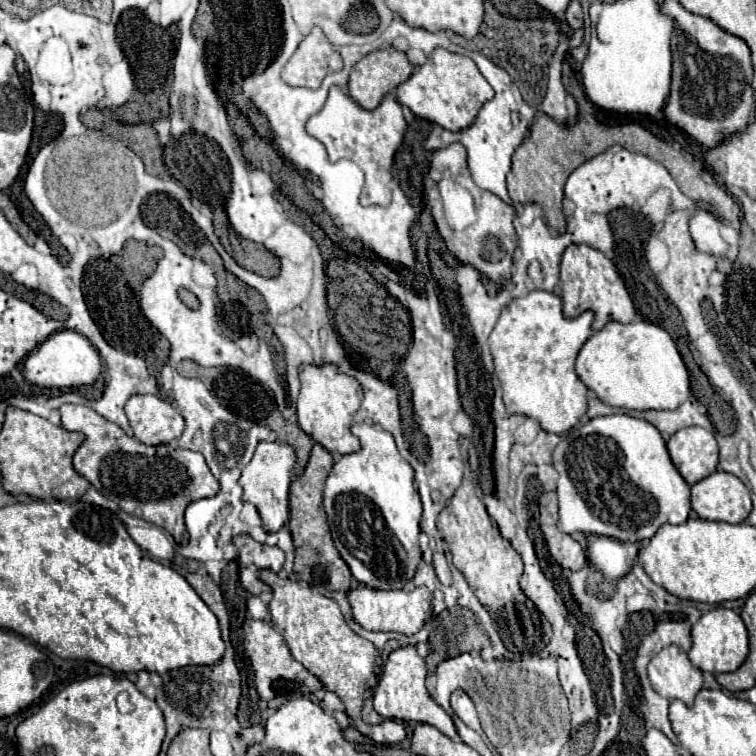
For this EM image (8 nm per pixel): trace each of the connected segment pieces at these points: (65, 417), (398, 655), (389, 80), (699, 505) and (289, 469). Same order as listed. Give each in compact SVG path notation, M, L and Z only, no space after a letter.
M61 405L59 411L63 429L85 435L83 445L73 455L75 471L123 511L167 529L179 545L185 545L189 541L183 523L185 507L191 501L213 497L219 491L219 481L209 471L203 455L173 445L147 447L87 405Z
M405 645L395 649L389 659L383 665L383 675L379 679L379 685L373 695L373 707L379 715L385 719L401 719L401 721L419 721L419 723L429 723L437 727L443 735L447 735L453 741L459 741L459 733L453 725L453 719L443 711L439 703L435 703L425 687L425 677L427 677L427 667L425 659L417 653L413 645Z
M395 47L373 51L353 67L349 95L363 109L375 109L387 93L413 73L413 69L415 65L407 55Z
M715 471L691 487L693 511L707 521L741 523L751 513L749 489L731 473Z
M261 441L251 463L243 469L239 485L243 487L243 501L259 509L265 531L279 531L289 521L289 483L295 467L295 451L281 441Z

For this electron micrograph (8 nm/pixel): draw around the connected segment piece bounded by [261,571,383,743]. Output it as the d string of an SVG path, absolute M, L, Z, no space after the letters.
M261 571L261 581L273 589L273 601L269 603L271 623L285 637L291 655L305 669L309 669L329 691L339 695L339 699L345 703L345 713L363 735L373 737L377 743L381 743L383 727L367 725L361 719L365 683L375 667L375 645L349 629L341 607L333 599L319 595L297 581L283 579L273 571Z

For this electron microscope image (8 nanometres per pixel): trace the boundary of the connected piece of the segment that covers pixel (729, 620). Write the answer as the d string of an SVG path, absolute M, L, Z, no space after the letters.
M715 607L707 611L691 629L693 647L689 651L689 659L695 667L709 673L727 673L737 671L749 653L748 631L741 621L741 617L725 607Z

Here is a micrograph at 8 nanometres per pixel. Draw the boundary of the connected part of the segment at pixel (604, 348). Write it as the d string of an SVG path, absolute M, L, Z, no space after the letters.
M633 321L633 323L607 323L601 331L595 331L585 345L581 347L577 355L577 375L579 379L595 391L595 395L613 407L623 407L623 409L677 409L685 399L691 395L689 387L689 373L687 367L677 351L675 341L671 335L655 323L647 321Z

